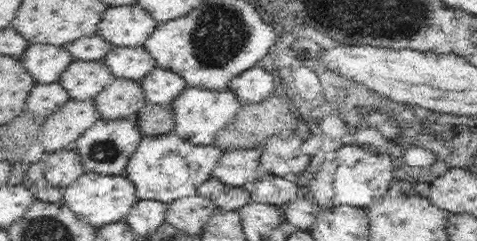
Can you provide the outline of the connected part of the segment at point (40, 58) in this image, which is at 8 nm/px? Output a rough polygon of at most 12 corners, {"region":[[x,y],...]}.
{"region":[[29,45],[23,67],[34,84],[59,82],[65,47]]}

